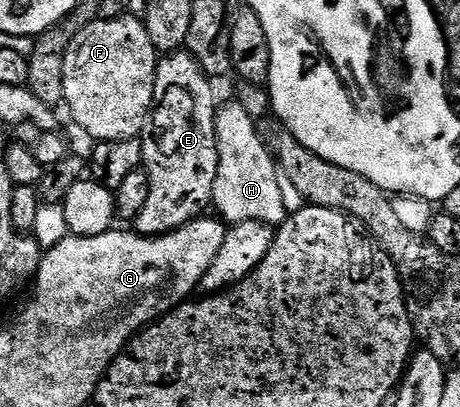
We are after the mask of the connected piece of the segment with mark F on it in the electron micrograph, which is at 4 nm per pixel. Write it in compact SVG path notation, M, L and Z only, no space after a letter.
M99 19L80 30L64 55L64 105L70 108L73 124L79 125L95 142L137 138L145 130L152 111L128 109L128 97L120 97L120 31L144 31L145 20L116 23Z

